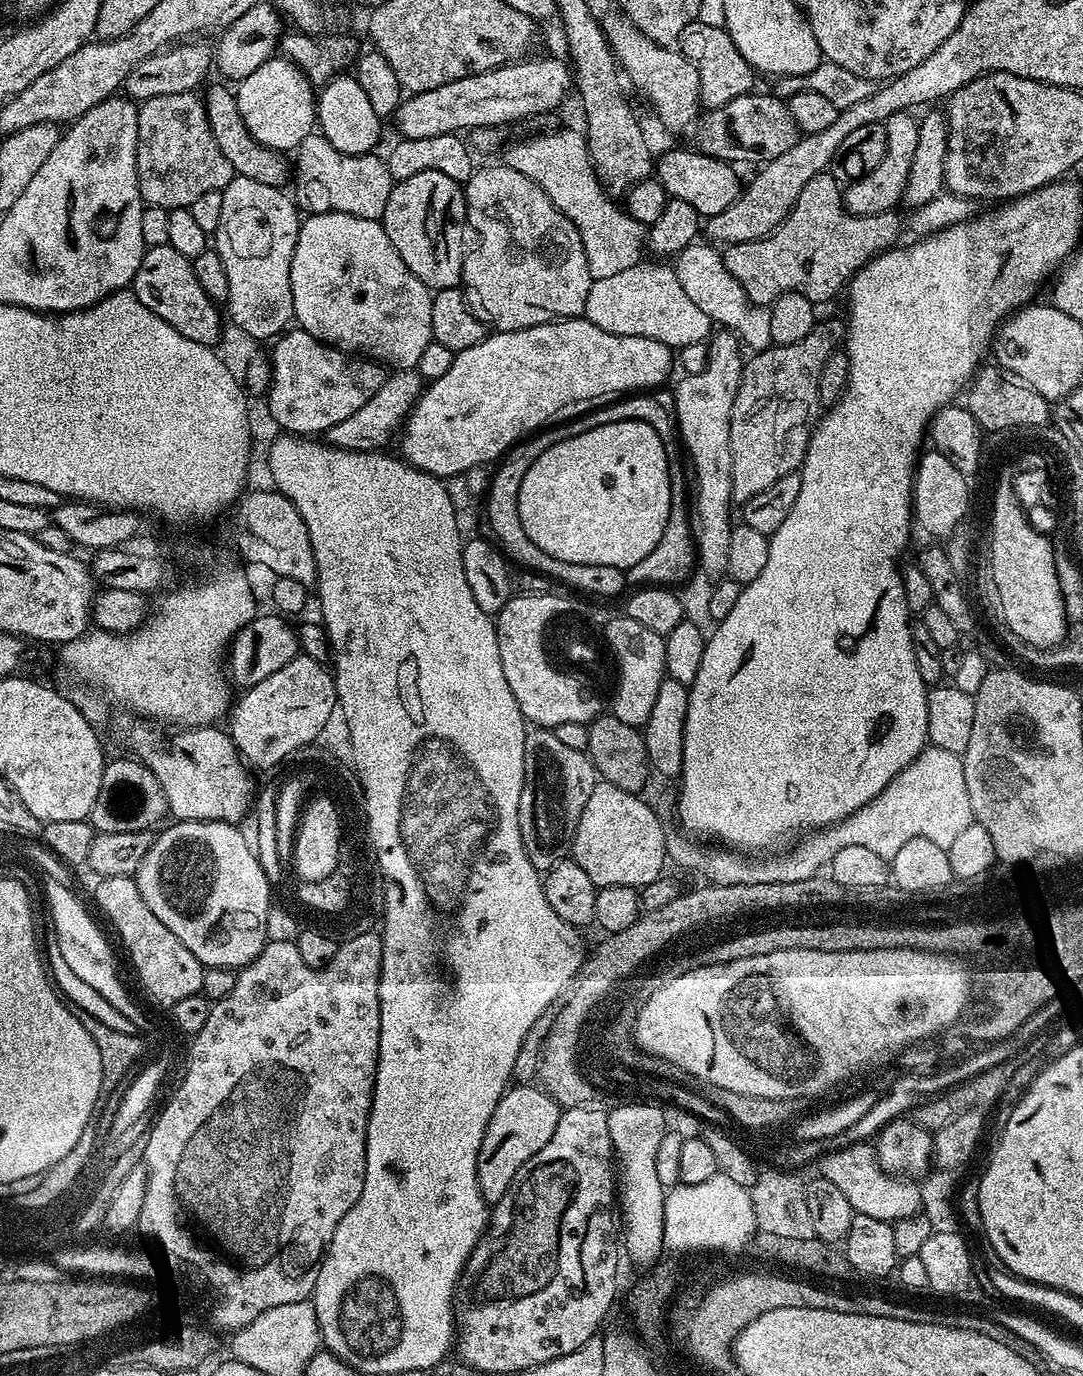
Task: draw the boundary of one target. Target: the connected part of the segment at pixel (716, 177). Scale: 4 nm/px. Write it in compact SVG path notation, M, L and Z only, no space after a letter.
M676 148L673 152L666 153L654 164L655 175L669 197L682 202L690 202L690 206L698 210L701 218L722 214L722 210L726 210L726 206L733 204L736 197L740 195L742 184L736 181L736 172L732 168L735 167L727 160L707 156L699 150L687 152L684 148Z

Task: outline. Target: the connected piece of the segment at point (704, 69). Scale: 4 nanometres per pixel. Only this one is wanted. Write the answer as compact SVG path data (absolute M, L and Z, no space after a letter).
M697 20L682 30L676 44L678 50L694 62L698 70L700 102L705 109L725 105L736 97L747 95L755 87L755 69L742 58L724 28L709 26Z

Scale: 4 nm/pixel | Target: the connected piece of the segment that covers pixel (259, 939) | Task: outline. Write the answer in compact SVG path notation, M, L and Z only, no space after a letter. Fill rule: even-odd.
M176 820L164 833L161 831L157 835L150 850L146 850L146 858L142 858L138 870L134 873L138 894L142 894L142 902L150 906L154 918L158 918L158 922L162 922L162 926L166 926L166 930L170 930L170 934L174 934L174 938L178 938L178 942L182 942L182 946L186 946L186 950L190 950L190 954L194 954L194 958L198 958L198 962L205 968L231 968L233 970L244 968L254 958L258 958L258 954L270 939L270 913L273 911L272 890L274 888L268 882L262 866L259 865L255 847L250 843L249 837L247 840L238 829L236 824L228 824L225 820Z

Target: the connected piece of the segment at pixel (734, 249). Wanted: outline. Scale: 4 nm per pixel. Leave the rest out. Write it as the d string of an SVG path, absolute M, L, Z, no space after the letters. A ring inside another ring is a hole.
M831 171L820 172L806 186L790 214L769 236L754 242L730 244L723 249L722 255L726 270L738 278L742 290L755 304L771 305L783 292L797 292L813 302L832 300L847 289L848 281L862 266L866 266L875 256L888 251L902 236L902 220L896 217L895 211L883 212L877 216L855 216L846 210L842 195L841 181L832 177Z

